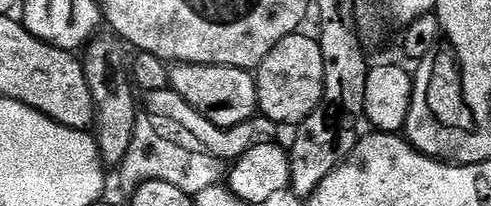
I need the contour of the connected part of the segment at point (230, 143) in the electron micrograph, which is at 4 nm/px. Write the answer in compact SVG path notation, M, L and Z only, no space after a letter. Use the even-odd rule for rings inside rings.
M171 86L158 93L147 93L145 100L142 103L143 110L151 117L158 133L188 150L203 151L221 161L235 161L242 157L242 153L254 149L254 145L275 143L278 139L277 124L263 117L253 117L233 127L214 125L214 121L202 117L194 105L186 105L186 101L182 101L182 97L178 97Z

